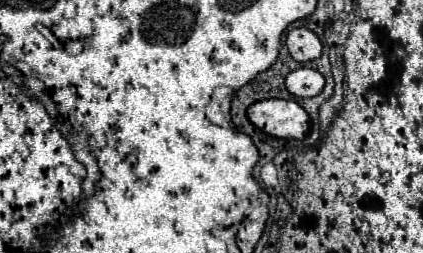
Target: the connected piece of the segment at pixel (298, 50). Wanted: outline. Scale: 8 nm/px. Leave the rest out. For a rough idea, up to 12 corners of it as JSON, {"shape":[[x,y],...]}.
{"shape":[[309,28],[287,34],[289,54],[297,62],[311,62],[323,50]]}

